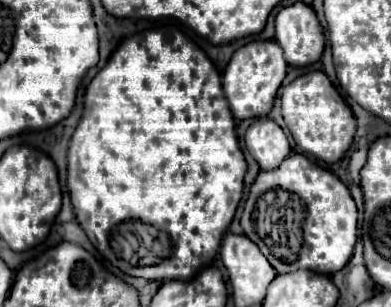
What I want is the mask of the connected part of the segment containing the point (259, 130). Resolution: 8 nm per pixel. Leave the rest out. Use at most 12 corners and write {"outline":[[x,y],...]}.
{"outline":[[255,119],[245,135],[263,171],[289,155],[289,139],[273,119]]}

